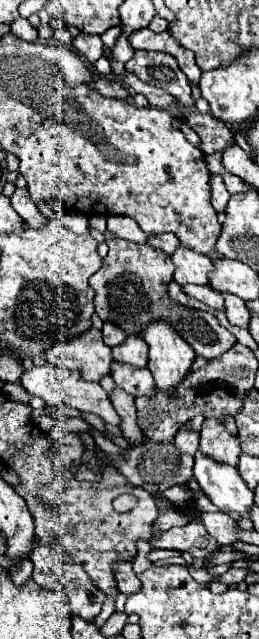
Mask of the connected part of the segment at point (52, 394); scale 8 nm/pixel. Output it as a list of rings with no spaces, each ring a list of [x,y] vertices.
[[[55,364],[33,366],[33,368],[29,368],[29,370],[23,372],[21,384],[23,384],[23,388],[29,394],[43,398],[47,406],[61,406],[61,404],[65,404],[65,406],[77,408],[81,412],[93,412],[93,414],[101,416],[111,426],[119,426],[121,424],[121,418],[117,416],[117,412],[115,412],[115,408],[113,408],[113,404],[109,400],[109,394],[99,384],[85,382],[77,370],[61,368],[61,366],[55,366]]]

